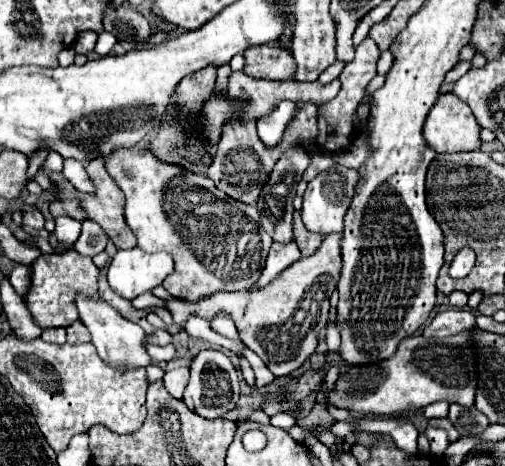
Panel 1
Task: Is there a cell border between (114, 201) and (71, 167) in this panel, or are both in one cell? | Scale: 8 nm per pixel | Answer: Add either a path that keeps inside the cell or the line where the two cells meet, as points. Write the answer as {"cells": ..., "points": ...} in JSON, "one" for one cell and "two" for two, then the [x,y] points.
{"cells":"two","points":[[79,193],[97,192],[97,188],[93,185],[92,179],[89,179],[84,164]]}

